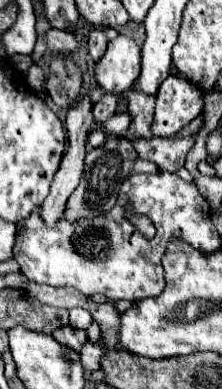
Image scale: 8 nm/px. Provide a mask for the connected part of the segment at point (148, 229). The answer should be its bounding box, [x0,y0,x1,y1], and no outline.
[126,206,156,239]

